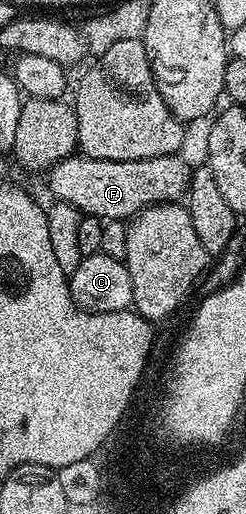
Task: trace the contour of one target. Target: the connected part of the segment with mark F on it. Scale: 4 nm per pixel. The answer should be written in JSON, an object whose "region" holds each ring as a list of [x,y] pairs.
{"region":[[[82,154],[66,156],[60,164],[54,164],[49,170],[51,176],[47,184],[55,195],[56,201],[72,204],[77,211],[84,216],[96,216],[98,220],[121,220],[130,221],[143,208],[154,204],[169,204],[179,202],[187,195],[187,188],[191,185],[191,173],[193,168],[182,160],[181,156],[158,156],[157,158],[141,158],[129,162],[113,162],[112,160],[98,160]]]}

